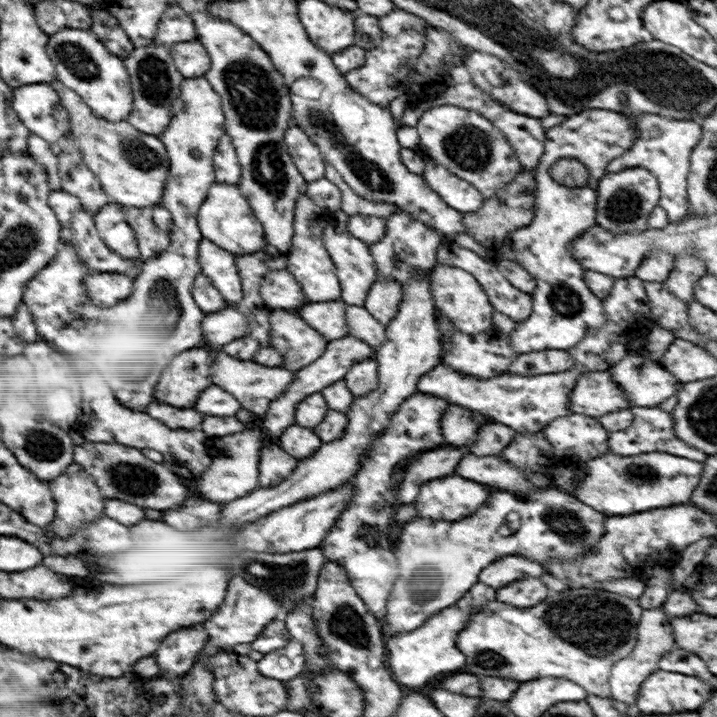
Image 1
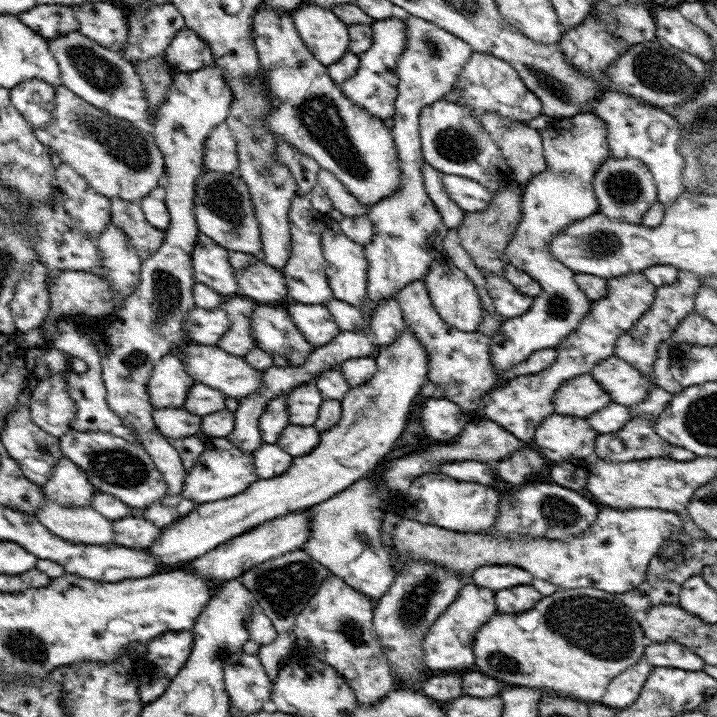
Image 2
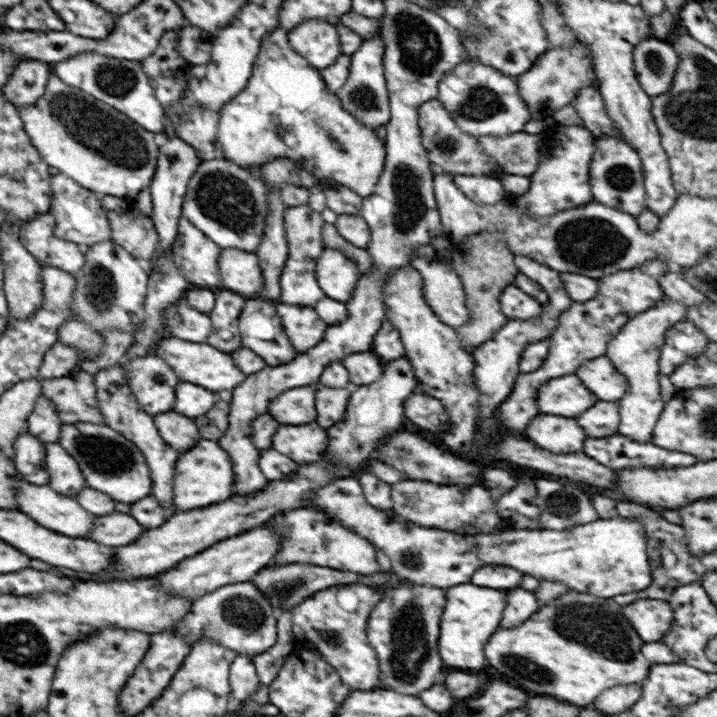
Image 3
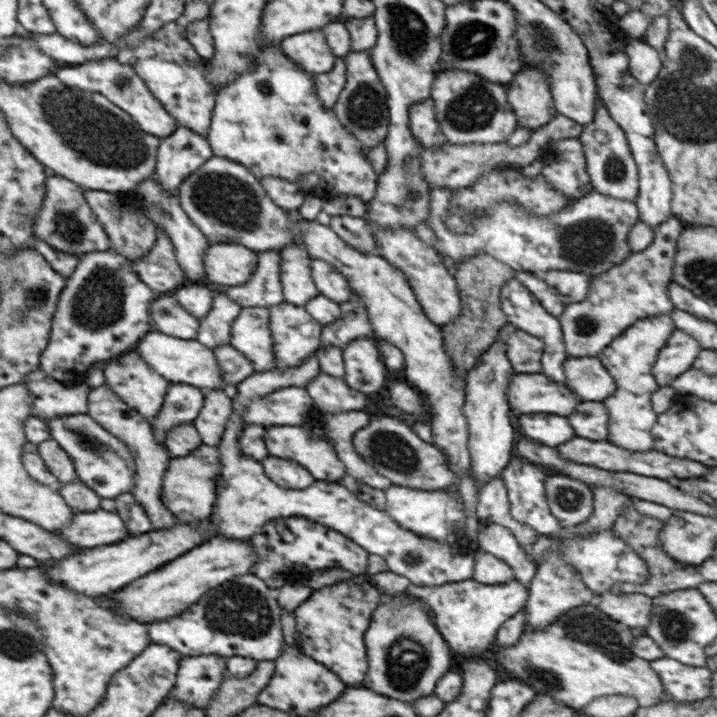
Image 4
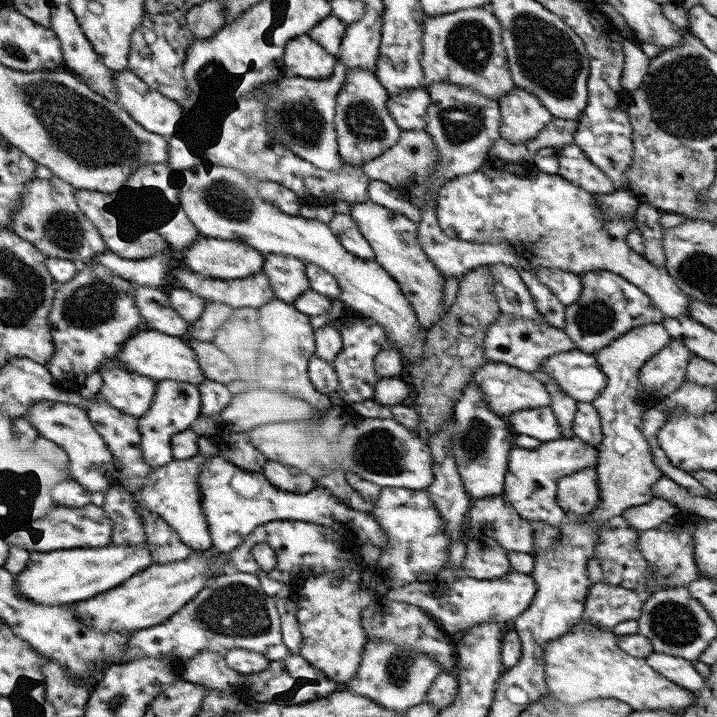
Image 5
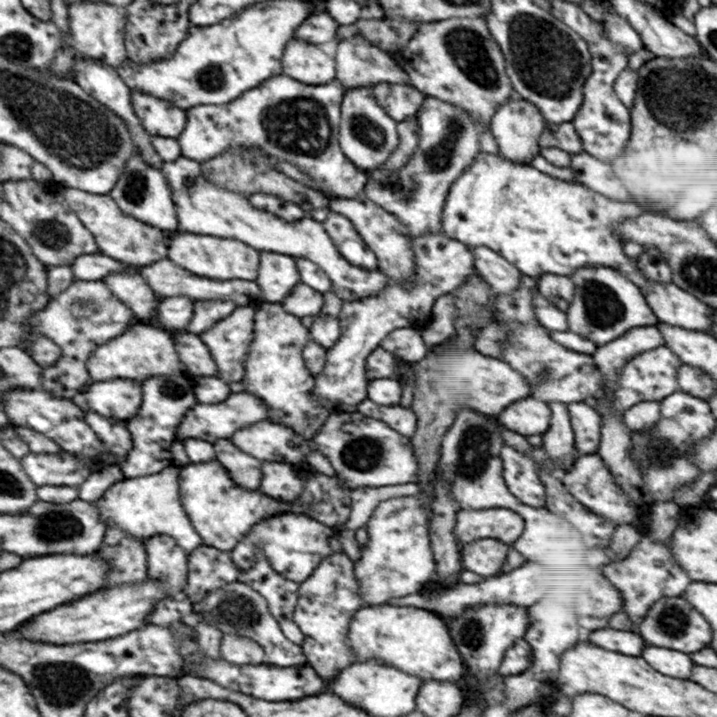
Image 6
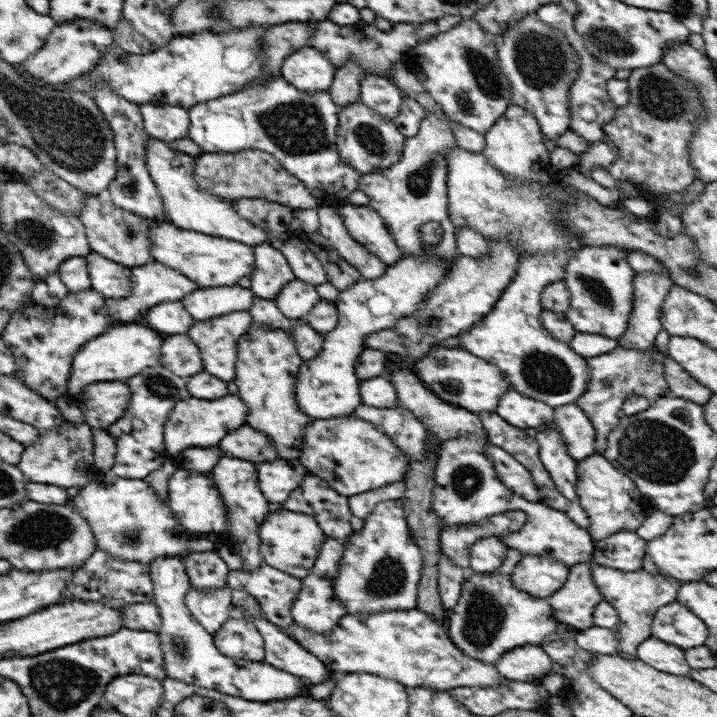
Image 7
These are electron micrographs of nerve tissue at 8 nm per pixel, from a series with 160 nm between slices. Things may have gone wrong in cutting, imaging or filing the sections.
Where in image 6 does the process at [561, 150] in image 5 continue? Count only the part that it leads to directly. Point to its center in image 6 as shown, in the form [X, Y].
[598, 176]

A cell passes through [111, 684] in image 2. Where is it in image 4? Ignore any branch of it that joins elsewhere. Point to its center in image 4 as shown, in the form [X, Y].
[86, 645]

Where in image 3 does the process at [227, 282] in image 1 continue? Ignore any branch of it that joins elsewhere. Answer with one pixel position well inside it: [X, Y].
[196, 257]

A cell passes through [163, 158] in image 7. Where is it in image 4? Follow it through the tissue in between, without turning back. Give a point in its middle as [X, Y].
[224, 199]

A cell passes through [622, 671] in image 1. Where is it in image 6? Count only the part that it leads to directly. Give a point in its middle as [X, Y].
[588, 712]

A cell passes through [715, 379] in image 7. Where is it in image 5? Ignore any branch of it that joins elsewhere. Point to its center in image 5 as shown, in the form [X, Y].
[705, 343]

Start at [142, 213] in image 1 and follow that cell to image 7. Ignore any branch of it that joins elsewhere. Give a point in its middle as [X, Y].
[122, 237]

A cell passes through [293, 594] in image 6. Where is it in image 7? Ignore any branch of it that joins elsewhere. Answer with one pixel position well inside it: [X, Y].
[276, 591]

